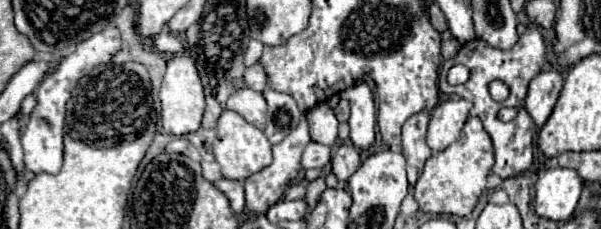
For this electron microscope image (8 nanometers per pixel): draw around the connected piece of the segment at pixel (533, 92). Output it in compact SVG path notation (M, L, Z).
M555 70L541 72L529 82L529 90L523 100L523 108L533 118L535 130L541 130L541 126L551 116L561 88L563 88L563 78Z

